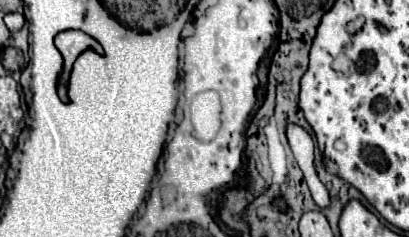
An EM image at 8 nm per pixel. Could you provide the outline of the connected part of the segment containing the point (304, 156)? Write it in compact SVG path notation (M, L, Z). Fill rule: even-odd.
M288 124L286 126L286 136L288 136L288 144L292 148L294 158L300 166L300 170L304 172L306 182L310 184L312 196L326 196L326 202L330 202L328 190L318 180L316 170L314 170L314 140L310 138L310 134L298 124Z

